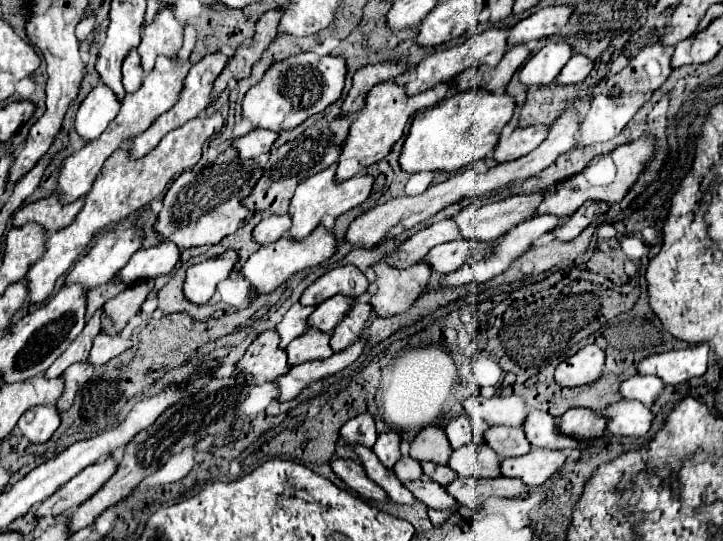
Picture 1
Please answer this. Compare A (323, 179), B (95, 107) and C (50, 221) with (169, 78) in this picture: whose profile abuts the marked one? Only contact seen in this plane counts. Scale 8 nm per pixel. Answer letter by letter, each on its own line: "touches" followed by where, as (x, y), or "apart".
A: apart
B: touches (108, 125)
C: touches (70, 201)

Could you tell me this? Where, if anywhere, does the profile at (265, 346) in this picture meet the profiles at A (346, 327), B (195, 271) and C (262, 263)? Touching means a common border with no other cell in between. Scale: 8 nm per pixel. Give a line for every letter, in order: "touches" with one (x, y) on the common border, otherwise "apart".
A: apart
B: apart
C: apart

